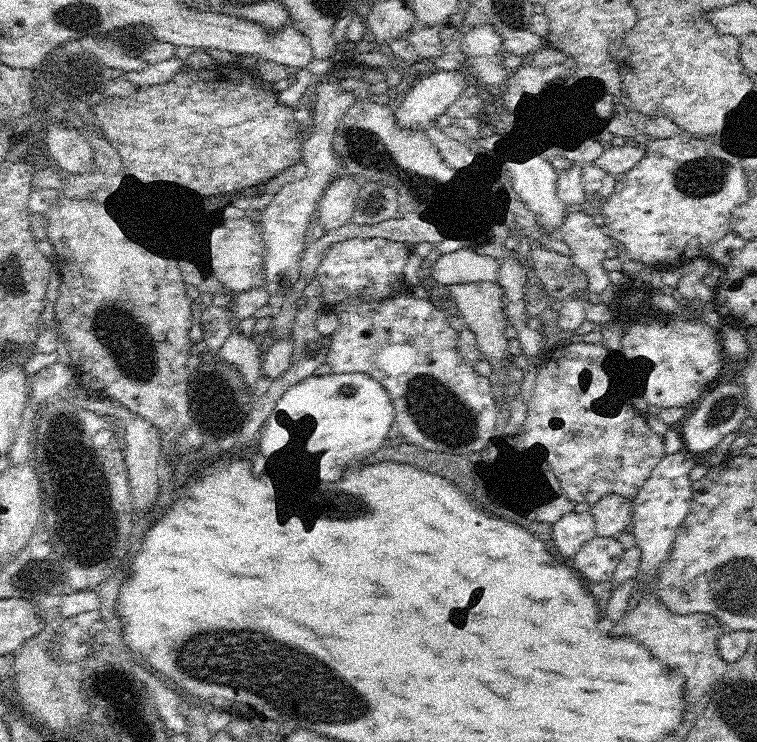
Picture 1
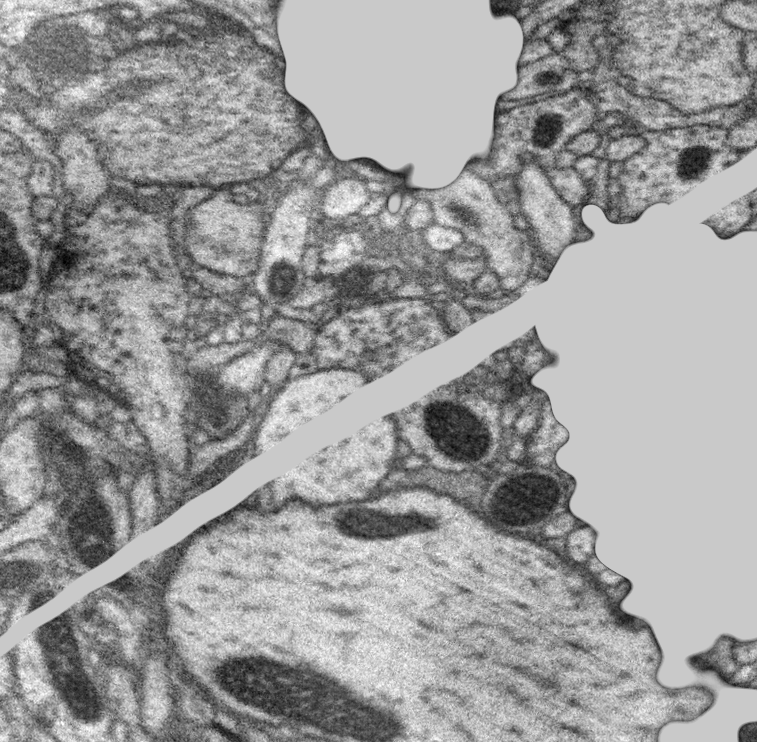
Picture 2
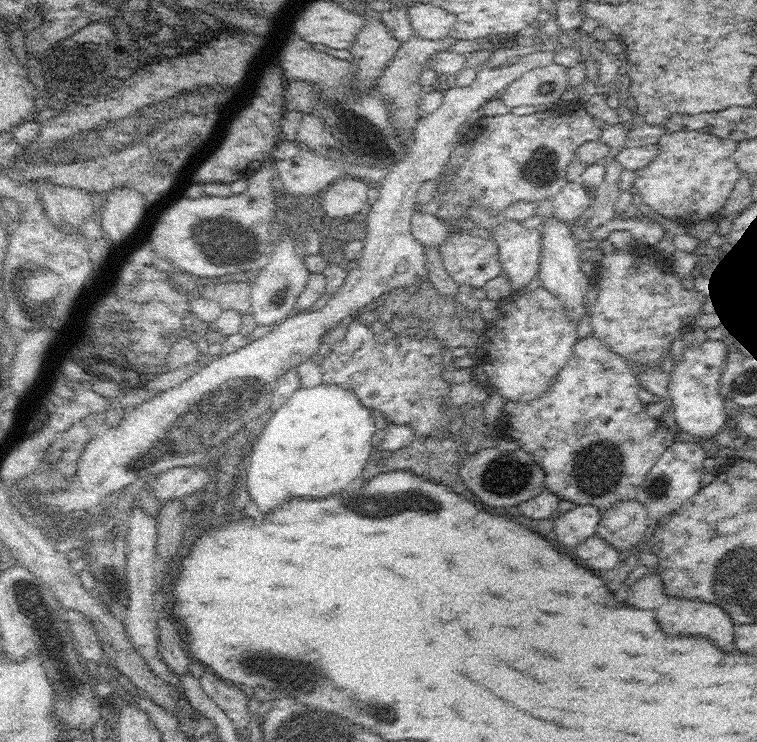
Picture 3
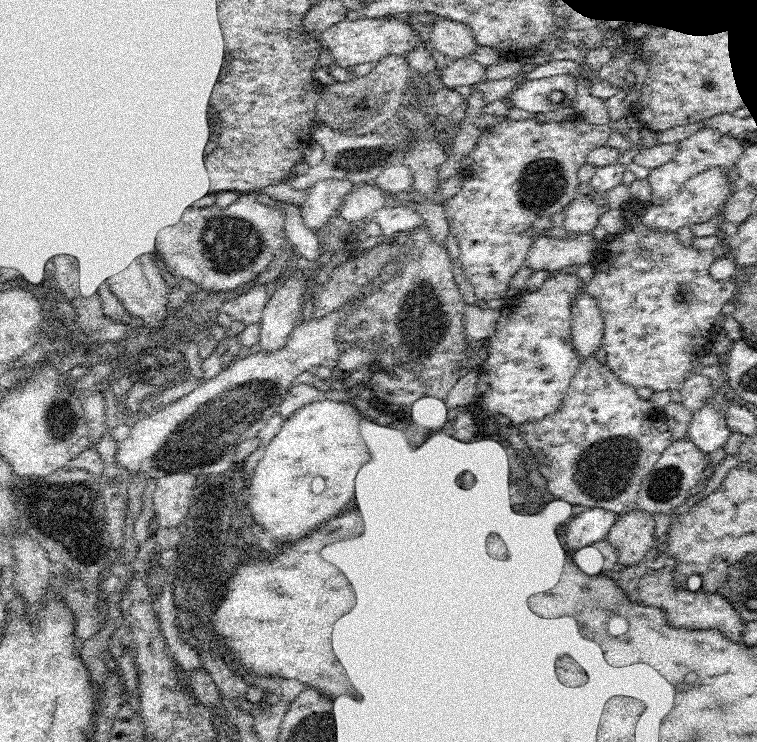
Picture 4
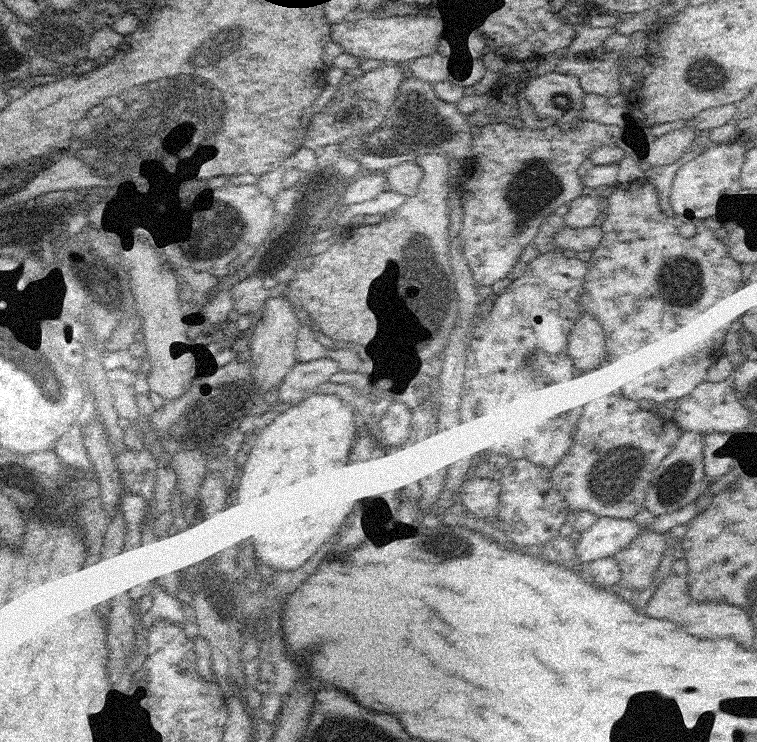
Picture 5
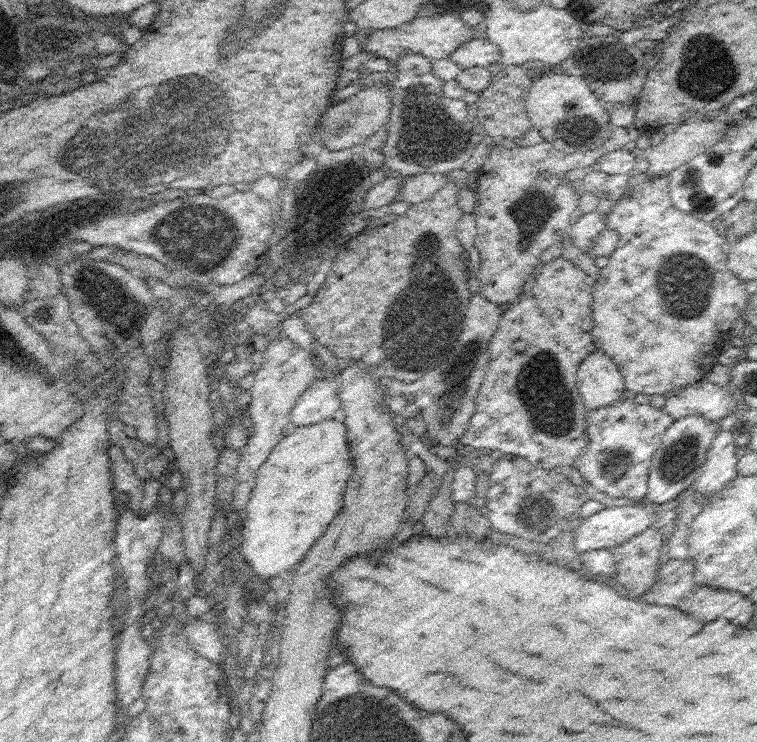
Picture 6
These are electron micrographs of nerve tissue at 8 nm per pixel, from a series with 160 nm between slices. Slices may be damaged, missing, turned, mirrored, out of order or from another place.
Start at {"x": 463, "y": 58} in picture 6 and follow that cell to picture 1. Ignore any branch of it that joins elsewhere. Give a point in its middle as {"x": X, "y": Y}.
{"x": 431, "y": 2}

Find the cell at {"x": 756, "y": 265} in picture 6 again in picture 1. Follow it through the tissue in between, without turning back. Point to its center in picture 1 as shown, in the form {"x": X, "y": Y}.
{"x": 748, "y": 220}

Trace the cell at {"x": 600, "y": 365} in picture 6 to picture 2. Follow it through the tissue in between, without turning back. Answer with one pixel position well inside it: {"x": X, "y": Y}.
{"x": 553, "y": 226}

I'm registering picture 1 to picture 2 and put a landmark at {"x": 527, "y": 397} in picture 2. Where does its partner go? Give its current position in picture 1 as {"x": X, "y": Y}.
{"x": 515, "y": 379}

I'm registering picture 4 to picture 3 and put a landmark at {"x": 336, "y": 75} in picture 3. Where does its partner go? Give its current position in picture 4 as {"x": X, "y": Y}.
{"x": 358, "y": 89}

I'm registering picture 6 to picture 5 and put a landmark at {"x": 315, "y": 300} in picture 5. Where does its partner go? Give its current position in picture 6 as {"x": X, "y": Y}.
{"x": 322, "y": 315}

